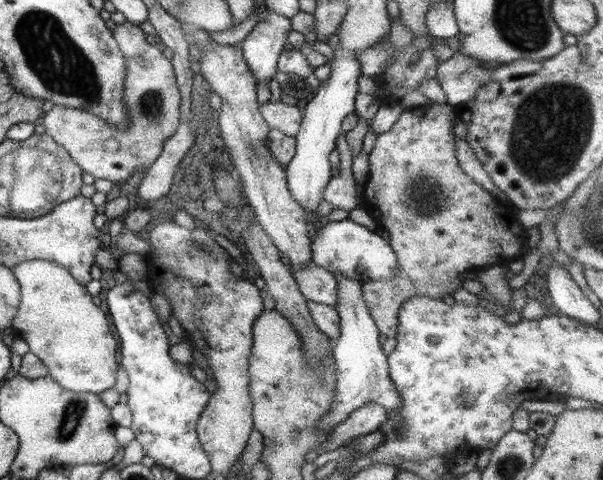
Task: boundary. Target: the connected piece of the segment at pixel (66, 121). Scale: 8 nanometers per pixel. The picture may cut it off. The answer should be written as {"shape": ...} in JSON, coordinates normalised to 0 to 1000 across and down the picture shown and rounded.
{"shape":[[[206,44],[201,50],[191,48],[191,56],[184,69],[196,94],[197,106],[201,106],[201,115],[204,115],[204,123],[207,123],[209,135],[202,192],[202,215],[206,217],[209,244],[212,246],[207,267],[191,267],[191,263],[177,260],[161,240],[151,240],[144,231],[119,227],[118,223],[101,223],[98,219],[90,219],[83,231],[75,235],[71,260],[75,269],[73,279],[81,281],[81,285],[86,288],[86,294],[91,294],[91,300],[98,302],[113,321],[113,327],[128,342],[128,348],[134,350],[138,360],[148,360],[156,373],[177,373],[177,377],[184,377],[189,383],[197,383],[201,377],[211,377],[221,360],[244,352],[250,340],[260,331],[264,319],[269,315],[270,298],[292,273],[294,263],[299,260],[302,238],[299,235],[299,194],[292,177],[292,163],[285,148],[282,123],[274,121],[270,113],[267,113],[267,106],[260,102],[260,96],[250,85],[250,69],[247,63],[240,56],[226,54]]]}

